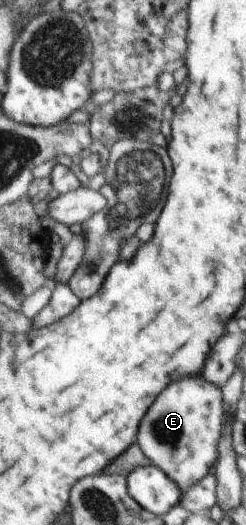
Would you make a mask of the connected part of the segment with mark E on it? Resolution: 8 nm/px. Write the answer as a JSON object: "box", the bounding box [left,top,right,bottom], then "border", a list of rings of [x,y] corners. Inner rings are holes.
{"box":[137,375,225,493],"border":[[[204,375],[183,377],[163,391],[163,397],[155,401],[147,413],[137,443],[181,487],[183,493],[201,483],[215,471],[219,463],[219,443],[225,425],[223,387],[207,381]]]}

